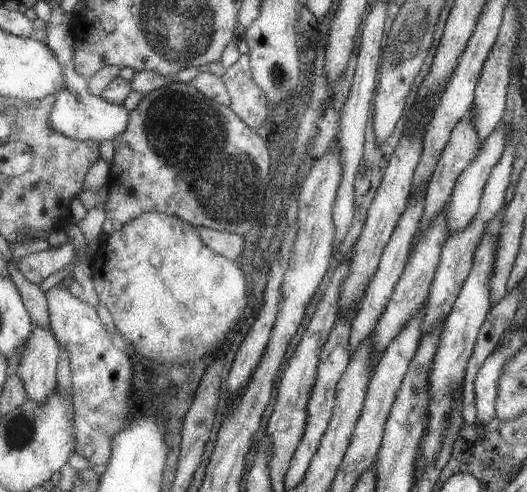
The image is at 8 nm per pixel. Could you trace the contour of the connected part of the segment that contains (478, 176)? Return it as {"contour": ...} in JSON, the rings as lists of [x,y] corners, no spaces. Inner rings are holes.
{"contour":[[[496,127],[496,131],[481,143],[481,149],[477,157],[470,163],[467,170],[459,176],[458,182],[455,184],[454,193],[451,195],[450,203],[447,205],[447,225],[449,228],[449,237],[456,232],[465,230],[468,223],[474,218],[480,199],[483,195],[484,187],[488,182],[492,169],[498,164],[500,157],[503,155],[505,145],[508,139],[508,128]]]}

